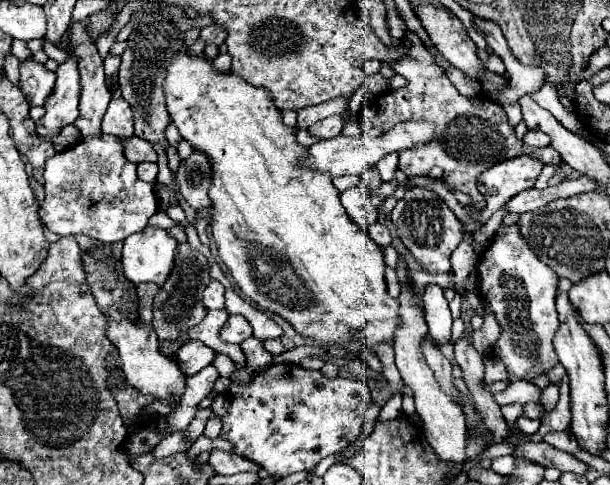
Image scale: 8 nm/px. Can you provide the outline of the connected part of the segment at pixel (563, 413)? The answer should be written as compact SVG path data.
M564 375L560 385L559 401L551 415L544 415L537 433L527 435L527 439L532 442L540 442L545 434L550 431L568 431L571 424L572 414L570 410L570 390L569 377Z

